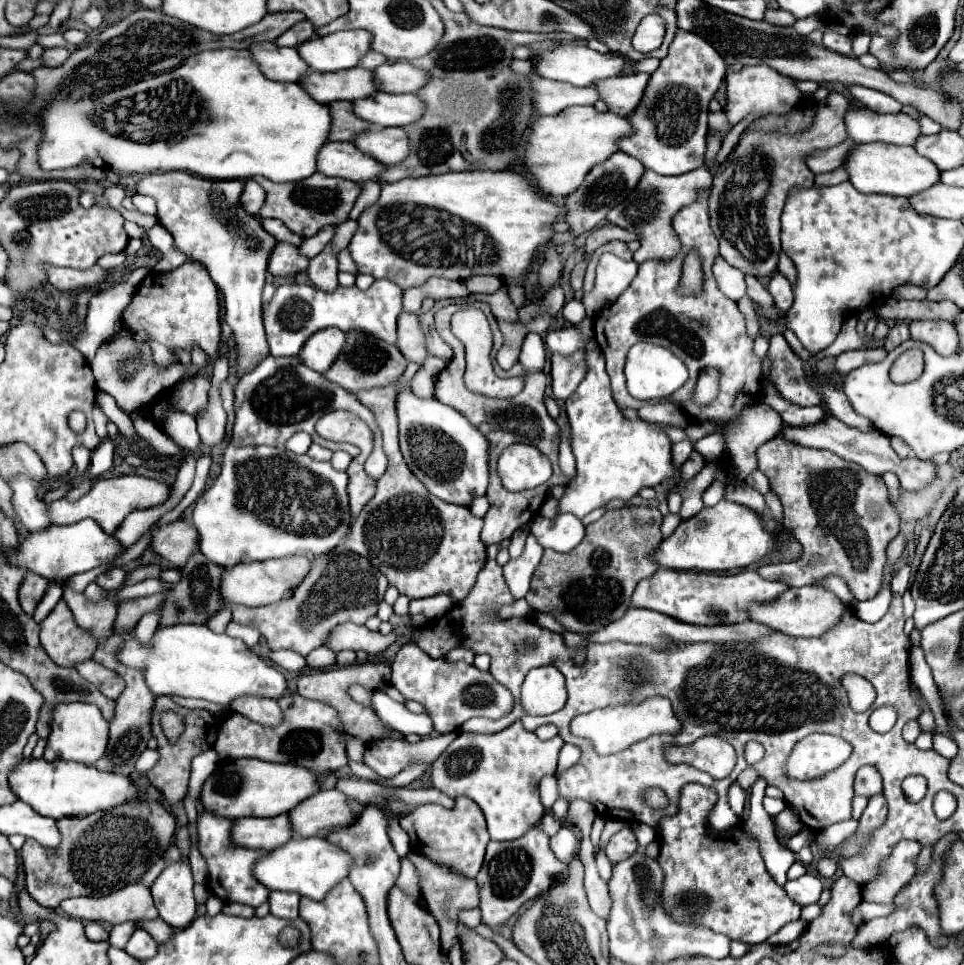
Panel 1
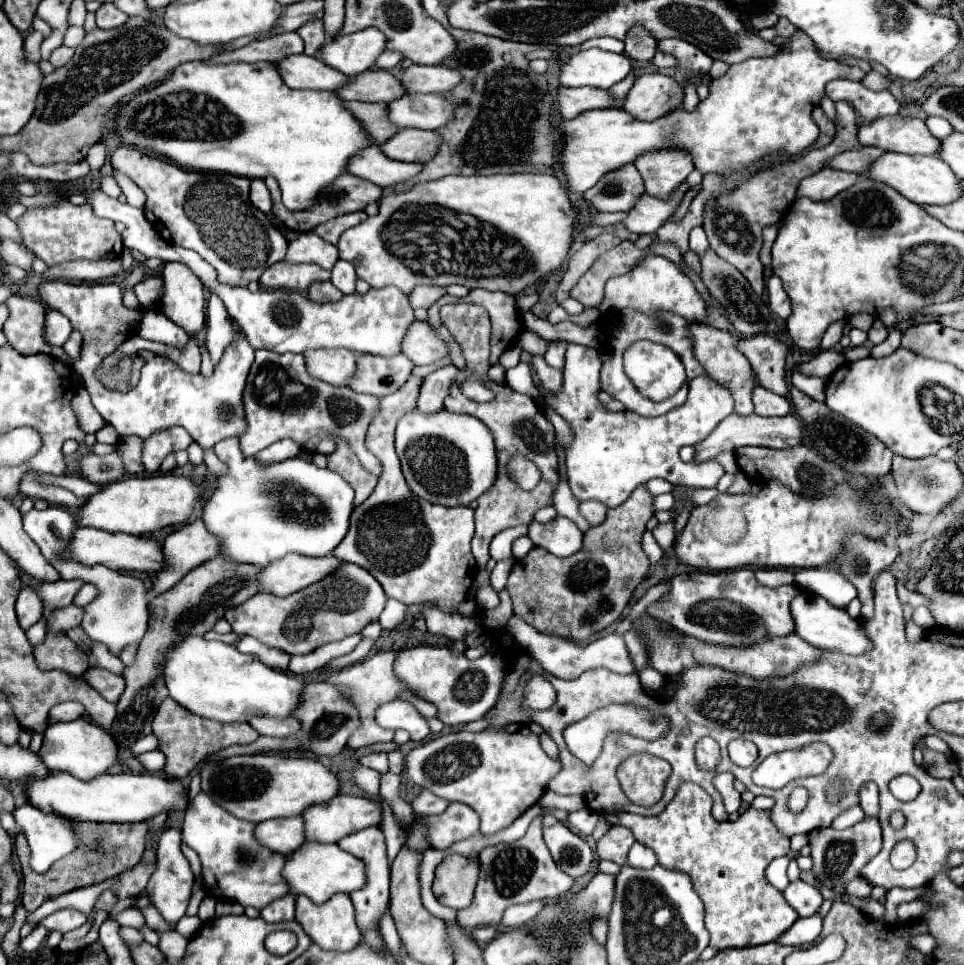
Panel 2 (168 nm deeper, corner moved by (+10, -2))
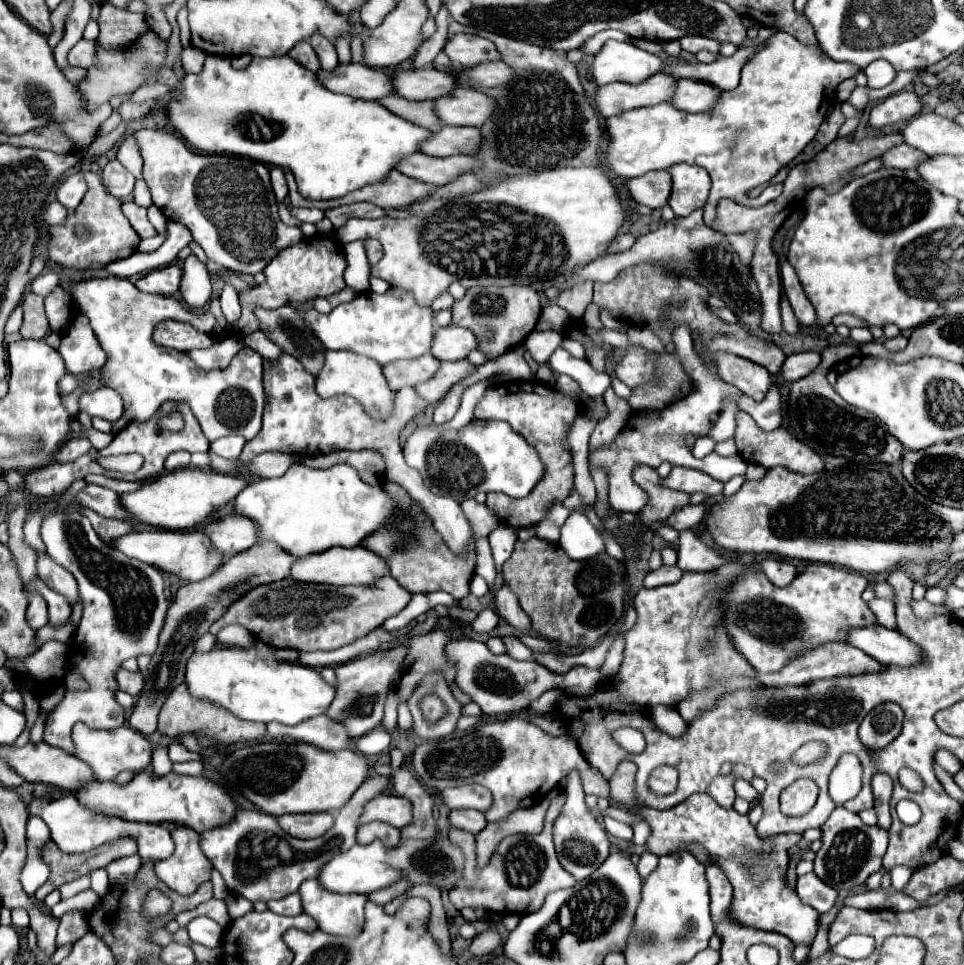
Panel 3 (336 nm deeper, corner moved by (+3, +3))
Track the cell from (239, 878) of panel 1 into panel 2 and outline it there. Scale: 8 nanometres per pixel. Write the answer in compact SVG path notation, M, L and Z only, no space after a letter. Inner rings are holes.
M207 794L199 796L189 804L183 824L183 842L189 844L201 858L202 875L207 894L218 900L233 900L241 906L253 906L257 910L265 908L271 900L287 894L287 884L281 878L281 868L285 856L279 852L269 852L259 846L253 836L255 824L231 816L227 810L219 808Z

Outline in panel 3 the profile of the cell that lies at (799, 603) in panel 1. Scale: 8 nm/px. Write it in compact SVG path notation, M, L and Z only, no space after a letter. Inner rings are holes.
M878 623L864 629L852 629L848 635L848 643L866 651L882 665L916 667L924 661L924 653L916 643L912 643L900 631L886 629Z

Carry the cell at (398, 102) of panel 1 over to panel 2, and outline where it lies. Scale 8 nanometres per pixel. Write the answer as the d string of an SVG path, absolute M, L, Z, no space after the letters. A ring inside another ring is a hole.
M403 94L399 100L387 104L387 120L399 128L421 128L421 130L435 130L443 124L451 122L455 106L447 102L441 94Z

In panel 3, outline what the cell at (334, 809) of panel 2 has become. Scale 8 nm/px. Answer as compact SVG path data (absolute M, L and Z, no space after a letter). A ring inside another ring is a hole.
M382 793L364 807L360 825L366 825L370 821L382 821L382 823L402 829L414 821L412 803L406 801L404 797L394 797L390 793Z

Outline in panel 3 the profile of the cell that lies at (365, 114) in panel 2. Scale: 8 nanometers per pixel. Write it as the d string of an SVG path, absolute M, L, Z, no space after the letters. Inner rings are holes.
M386 97L380 101L388 111L400 115L402 119L426 127L430 131L440 131L442 123L434 113L434 101L408 101L404 97Z

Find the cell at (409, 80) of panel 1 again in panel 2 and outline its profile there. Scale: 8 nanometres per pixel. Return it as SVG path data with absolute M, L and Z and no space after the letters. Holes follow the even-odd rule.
M409 66L403 70L399 76L399 82L403 84L405 92L415 94L443 94L455 84L459 84L459 74L453 68L443 68L443 66Z

